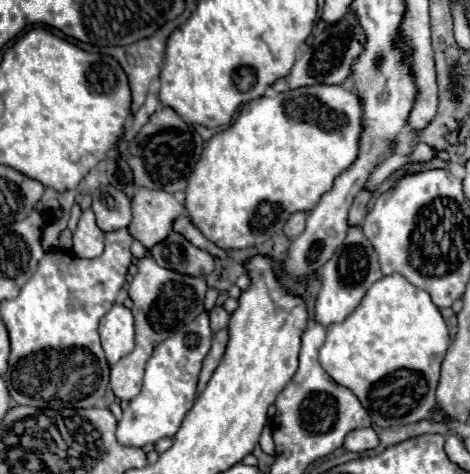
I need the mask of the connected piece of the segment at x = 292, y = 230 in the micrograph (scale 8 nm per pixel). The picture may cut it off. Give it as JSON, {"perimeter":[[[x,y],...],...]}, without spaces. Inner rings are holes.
{"perimeter":[[[296,212],[296,214],[292,214],[292,216],[286,220],[284,228],[282,228],[284,236],[286,236],[286,238],[290,238],[290,240],[292,240],[292,238],[296,238],[296,236],[300,236],[300,232],[304,230],[306,218],[308,218],[308,214],[304,214],[304,212]]]}

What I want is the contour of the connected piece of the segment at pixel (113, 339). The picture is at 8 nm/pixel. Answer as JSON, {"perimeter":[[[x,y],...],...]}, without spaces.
{"perimeter":[[[114,304],[110,312],[104,316],[104,320],[100,322],[100,338],[110,366],[116,364],[128,352],[132,352],[134,348],[132,312],[122,304]]]}

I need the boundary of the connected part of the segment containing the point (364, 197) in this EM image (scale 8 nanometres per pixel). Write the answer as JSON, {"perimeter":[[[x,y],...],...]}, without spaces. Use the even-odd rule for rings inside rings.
{"perimeter":[[[362,190],[356,198],[354,198],[354,204],[350,206],[350,212],[348,212],[348,224],[350,226],[356,226],[360,228],[362,222],[364,222],[364,216],[366,216],[366,206],[368,206],[368,200],[372,198],[370,192]]]}

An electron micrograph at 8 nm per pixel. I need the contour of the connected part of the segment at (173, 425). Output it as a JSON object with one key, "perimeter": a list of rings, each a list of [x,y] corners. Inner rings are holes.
{"perimeter":[[[202,312],[182,330],[178,330],[176,334],[172,334],[154,348],[152,356],[146,362],[142,390],[136,398],[128,402],[128,408],[124,410],[124,416],[118,422],[116,438],[122,446],[142,448],[146,444],[158,442],[160,438],[168,438],[176,434],[176,428],[180,426],[182,418],[196,400],[198,374],[202,368],[202,360],[210,350],[210,344],[212,344],[210,320],[208,314]]]}

